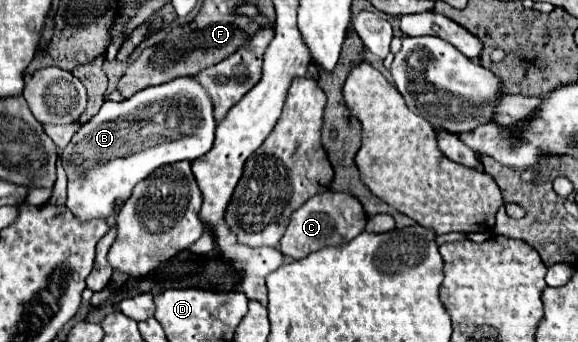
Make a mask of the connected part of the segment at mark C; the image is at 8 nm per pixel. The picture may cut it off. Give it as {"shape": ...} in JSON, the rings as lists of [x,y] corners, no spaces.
{"shape":[[[324,191],[310,197],[302,207],[298,207],[292,213],[286,233],[280,239],[280,251],[290,259],[304,259],[306,255],[318,249],[334,247],[340,245],[342,241],[354,239],[358,233],[364,231],[364,227],[366,227],[366,213],[356,197],[352,197],[350,193]]]}

